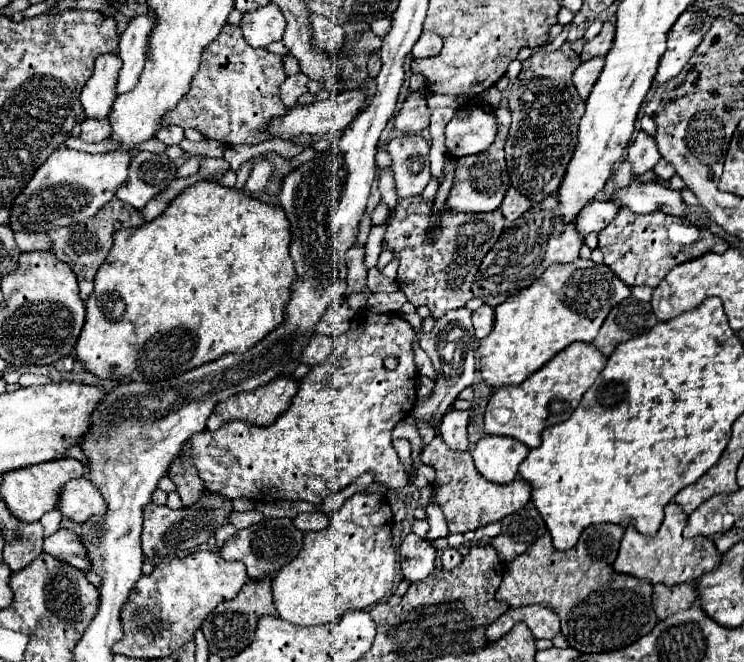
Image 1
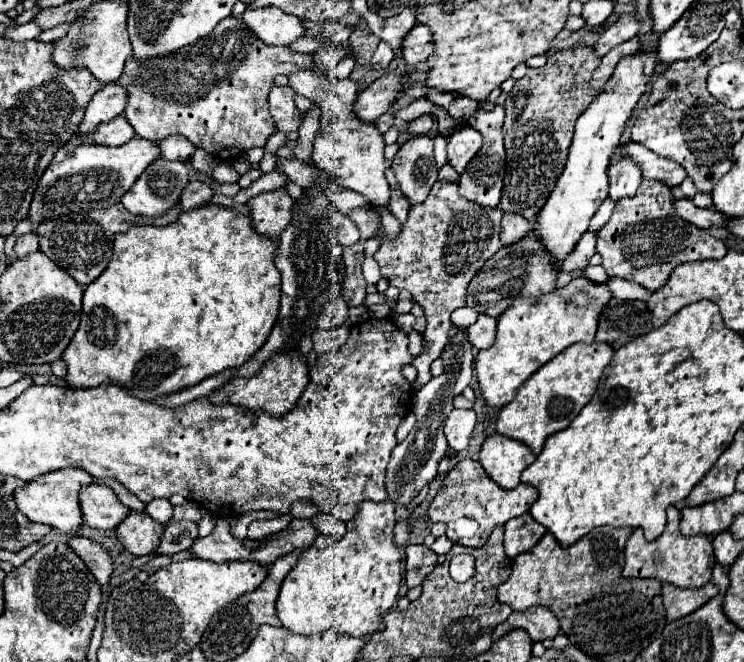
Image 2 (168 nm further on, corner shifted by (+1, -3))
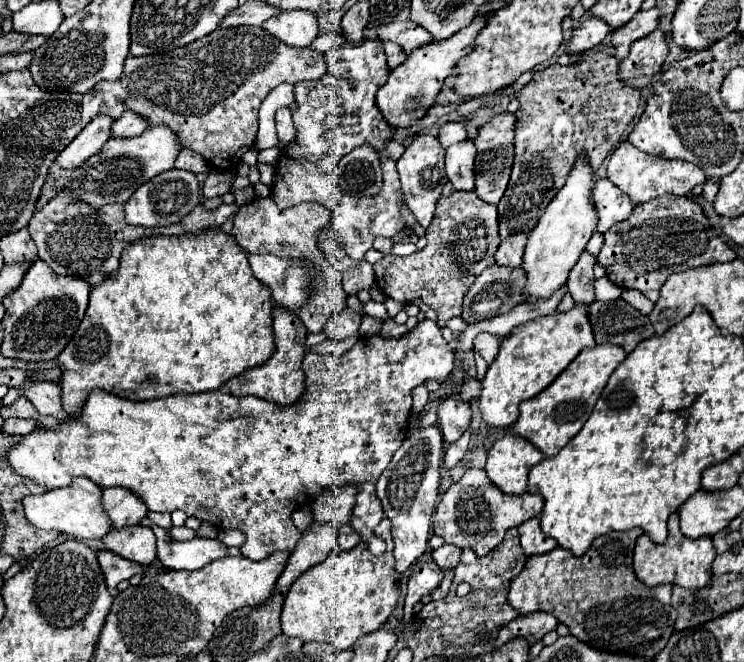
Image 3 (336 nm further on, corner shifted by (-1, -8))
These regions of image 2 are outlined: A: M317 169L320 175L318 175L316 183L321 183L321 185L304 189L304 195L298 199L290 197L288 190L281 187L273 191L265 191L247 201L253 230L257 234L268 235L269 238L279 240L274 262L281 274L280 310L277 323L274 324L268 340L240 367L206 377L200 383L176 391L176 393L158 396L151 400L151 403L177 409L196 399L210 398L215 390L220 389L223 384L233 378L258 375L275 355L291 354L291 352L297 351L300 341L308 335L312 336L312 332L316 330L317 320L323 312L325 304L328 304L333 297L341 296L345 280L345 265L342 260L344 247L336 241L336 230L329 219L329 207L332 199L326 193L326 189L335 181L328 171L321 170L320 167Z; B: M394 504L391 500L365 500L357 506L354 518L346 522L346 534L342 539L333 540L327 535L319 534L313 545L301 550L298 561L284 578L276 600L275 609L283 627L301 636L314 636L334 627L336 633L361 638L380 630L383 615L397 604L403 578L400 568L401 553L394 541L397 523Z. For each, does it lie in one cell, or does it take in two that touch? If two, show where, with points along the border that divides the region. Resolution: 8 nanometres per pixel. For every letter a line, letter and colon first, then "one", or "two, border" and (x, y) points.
A: two, border (293, 199), (290, 210), (290, 222), (279, 233), (279, 239)
B: one

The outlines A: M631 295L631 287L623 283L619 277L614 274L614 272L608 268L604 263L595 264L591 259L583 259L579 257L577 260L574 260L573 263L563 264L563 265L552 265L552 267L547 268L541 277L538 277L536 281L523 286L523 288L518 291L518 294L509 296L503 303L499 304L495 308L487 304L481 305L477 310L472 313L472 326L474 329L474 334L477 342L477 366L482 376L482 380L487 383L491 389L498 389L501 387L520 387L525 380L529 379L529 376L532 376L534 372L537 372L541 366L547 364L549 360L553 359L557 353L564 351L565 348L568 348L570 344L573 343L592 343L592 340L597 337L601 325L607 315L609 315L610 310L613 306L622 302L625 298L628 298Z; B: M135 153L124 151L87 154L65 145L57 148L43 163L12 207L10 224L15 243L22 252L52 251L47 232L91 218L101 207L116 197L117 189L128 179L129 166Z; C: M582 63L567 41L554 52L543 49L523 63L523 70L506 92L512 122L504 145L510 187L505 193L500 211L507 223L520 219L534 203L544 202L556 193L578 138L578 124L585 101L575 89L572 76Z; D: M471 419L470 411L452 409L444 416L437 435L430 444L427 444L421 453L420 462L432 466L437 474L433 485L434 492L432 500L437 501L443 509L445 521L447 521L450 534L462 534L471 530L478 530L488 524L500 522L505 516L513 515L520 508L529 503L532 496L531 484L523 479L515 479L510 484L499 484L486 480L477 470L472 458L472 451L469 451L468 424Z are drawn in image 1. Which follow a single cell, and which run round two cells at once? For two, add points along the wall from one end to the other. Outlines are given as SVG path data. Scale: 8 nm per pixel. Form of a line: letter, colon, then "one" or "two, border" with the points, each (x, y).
A: two, border (494, 308), (492, 329), (487, 335), (478, 340)
B: two, border (14, 233), (17, 231), (45, 233)
C: two, border (510, 187), (514, 187), (533, 203)
D: two, border (437, 434), (449, 447), (461, 451), (468, 450)

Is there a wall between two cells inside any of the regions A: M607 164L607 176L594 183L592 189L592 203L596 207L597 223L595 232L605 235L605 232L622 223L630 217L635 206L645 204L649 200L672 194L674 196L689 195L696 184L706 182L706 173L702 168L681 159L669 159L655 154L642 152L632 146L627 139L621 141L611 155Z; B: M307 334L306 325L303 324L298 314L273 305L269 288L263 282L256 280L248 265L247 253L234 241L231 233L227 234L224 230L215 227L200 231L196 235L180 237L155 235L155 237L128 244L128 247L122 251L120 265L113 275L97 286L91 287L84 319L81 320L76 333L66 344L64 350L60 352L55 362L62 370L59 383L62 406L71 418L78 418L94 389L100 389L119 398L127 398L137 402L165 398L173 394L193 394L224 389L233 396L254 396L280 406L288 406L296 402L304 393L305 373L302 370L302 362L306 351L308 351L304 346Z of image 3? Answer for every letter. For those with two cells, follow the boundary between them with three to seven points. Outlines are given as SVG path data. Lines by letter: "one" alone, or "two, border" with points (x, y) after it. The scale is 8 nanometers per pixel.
A: two, border (605, 178), (627, 195), (634, 206)
B: two, border (274, 306), (274, 348), (270, 357), (260, 365), (250, 367), (232, 377), (224, 388)

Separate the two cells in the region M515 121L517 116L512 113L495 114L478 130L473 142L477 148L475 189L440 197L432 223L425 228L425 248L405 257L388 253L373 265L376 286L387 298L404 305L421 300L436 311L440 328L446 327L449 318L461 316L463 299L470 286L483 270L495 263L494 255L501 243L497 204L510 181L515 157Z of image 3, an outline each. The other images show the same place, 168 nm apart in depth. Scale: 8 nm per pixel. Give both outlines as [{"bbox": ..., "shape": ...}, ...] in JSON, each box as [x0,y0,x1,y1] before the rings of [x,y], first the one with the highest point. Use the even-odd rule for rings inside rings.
[{"bbox":[473,113,517,205],"shape":[[[512,113],[495,114],[492,120],[478,130],[478,136],[473,142],[477,148],[473,192],[488,204],[497,205],[500,202],[510,181],[515,157],[515,121],[517,116]]]},{"bbox":[373,191,501,328],"shape":[[[454,191],[448,198],[440,197],[432,223],[428,228],[425,228],[425,231],[427,243],[424,249],[405,257],[388,253],[373,265],[375,283],[387,298],[402,302],[404,305],[412,302],[412,300],[421,300],[426,306],[430,306],[431,309],[436,311],[436,314],[438,314],[437,322],[440,328],[444,328],[449,318],[461,316],[463,299],[465,299],[472,283],[477,280],[477,276],[495,263],[494,255],[496,255],[501,243],[497,205],[483,202],[473,191]]]}]

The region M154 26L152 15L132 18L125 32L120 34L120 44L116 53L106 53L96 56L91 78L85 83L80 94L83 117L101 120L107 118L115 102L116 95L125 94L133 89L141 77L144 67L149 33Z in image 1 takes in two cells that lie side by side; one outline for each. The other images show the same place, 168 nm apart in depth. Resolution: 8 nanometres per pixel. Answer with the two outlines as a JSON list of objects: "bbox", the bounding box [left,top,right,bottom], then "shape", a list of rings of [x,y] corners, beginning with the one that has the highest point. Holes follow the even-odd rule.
[{"bbox":[116,15,153,95],"shape":[[[152,15],[136,16],[129,22],[125,32],[120,34],[117,53],[123,61],[123,66],[116,80],[116,95],[131,91],[141,77],[149,33],[153,26]]]},{"bbox":[80,53,123,120],"shape":[[[118,53],[96,56],[91,78],[85,83],[80,94],[83,117],[101,120],[107,118],[116,98],[116,80],[123,61]]]}]

